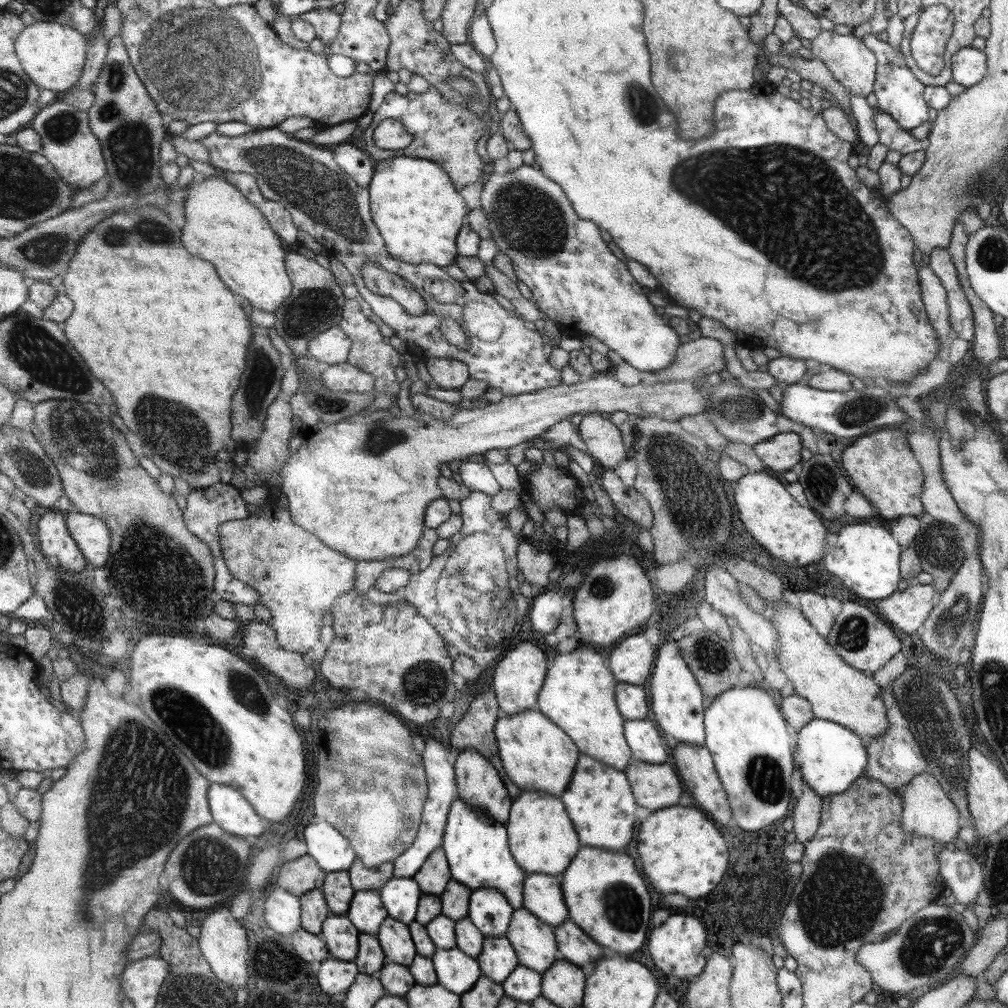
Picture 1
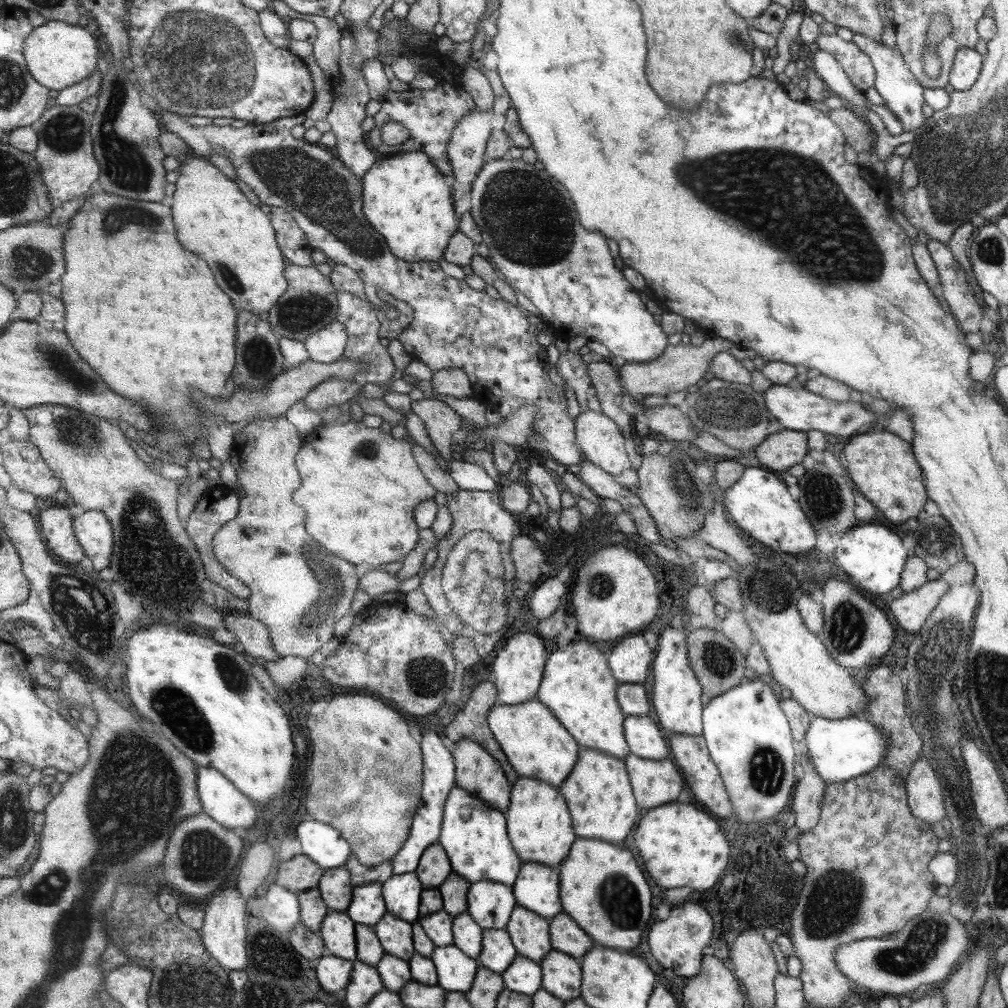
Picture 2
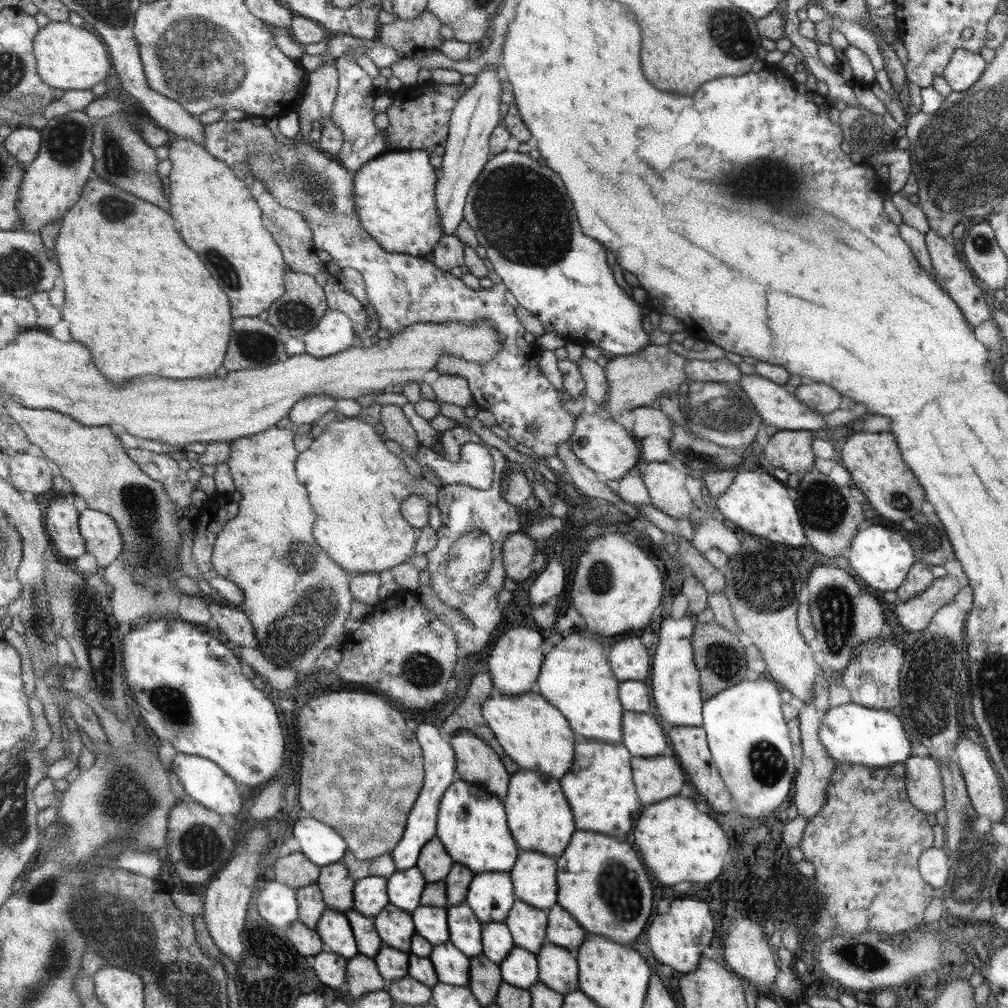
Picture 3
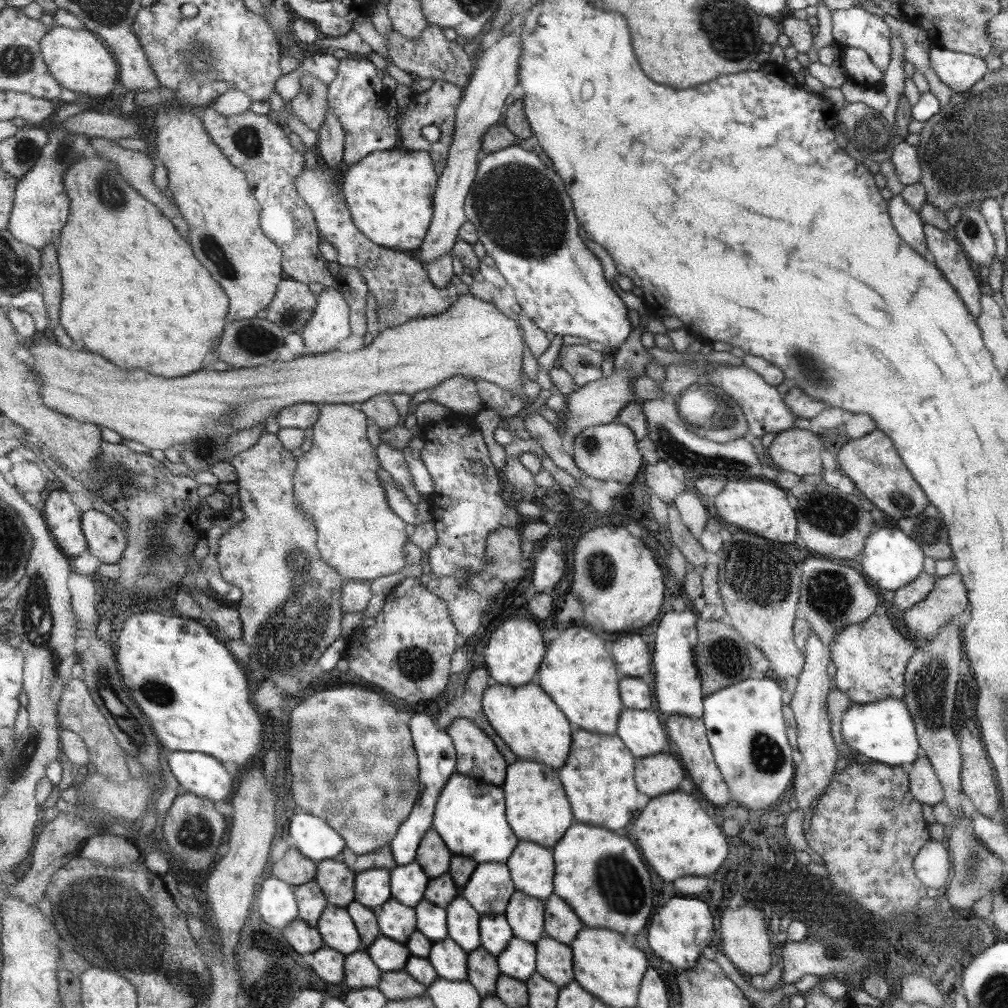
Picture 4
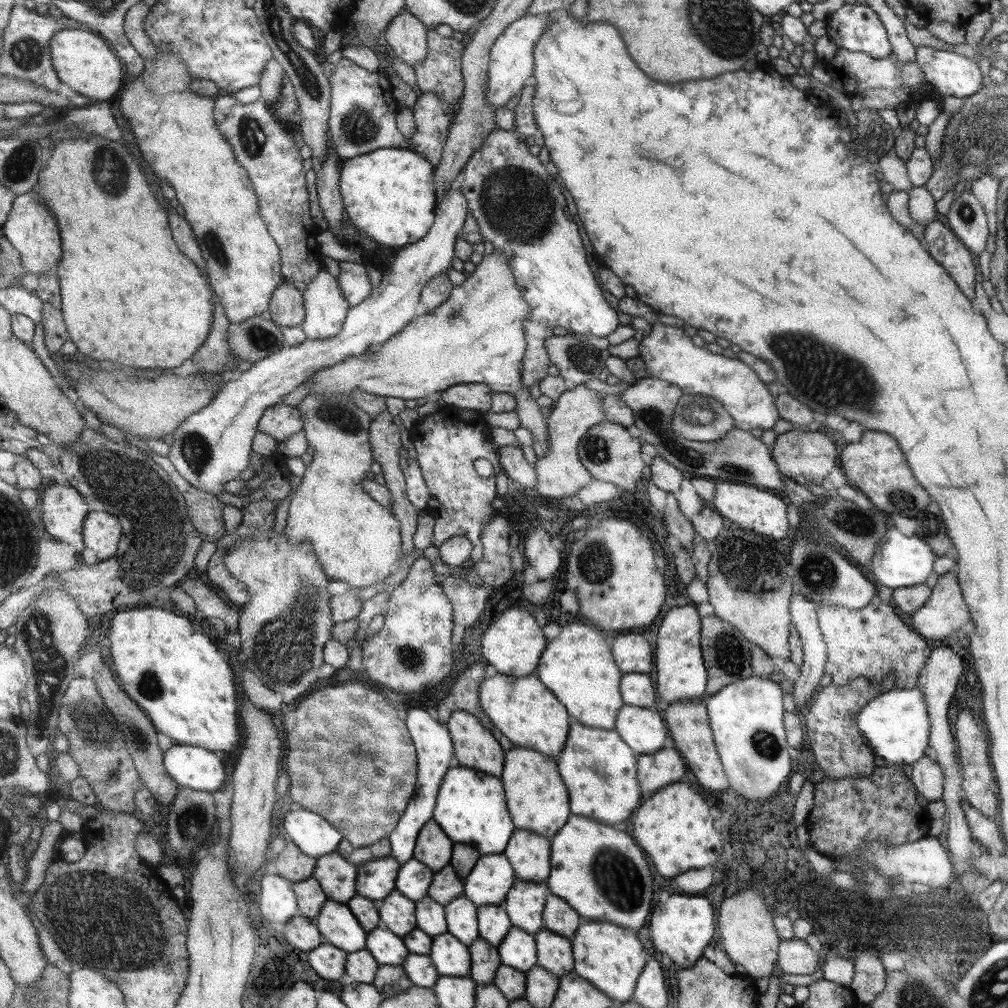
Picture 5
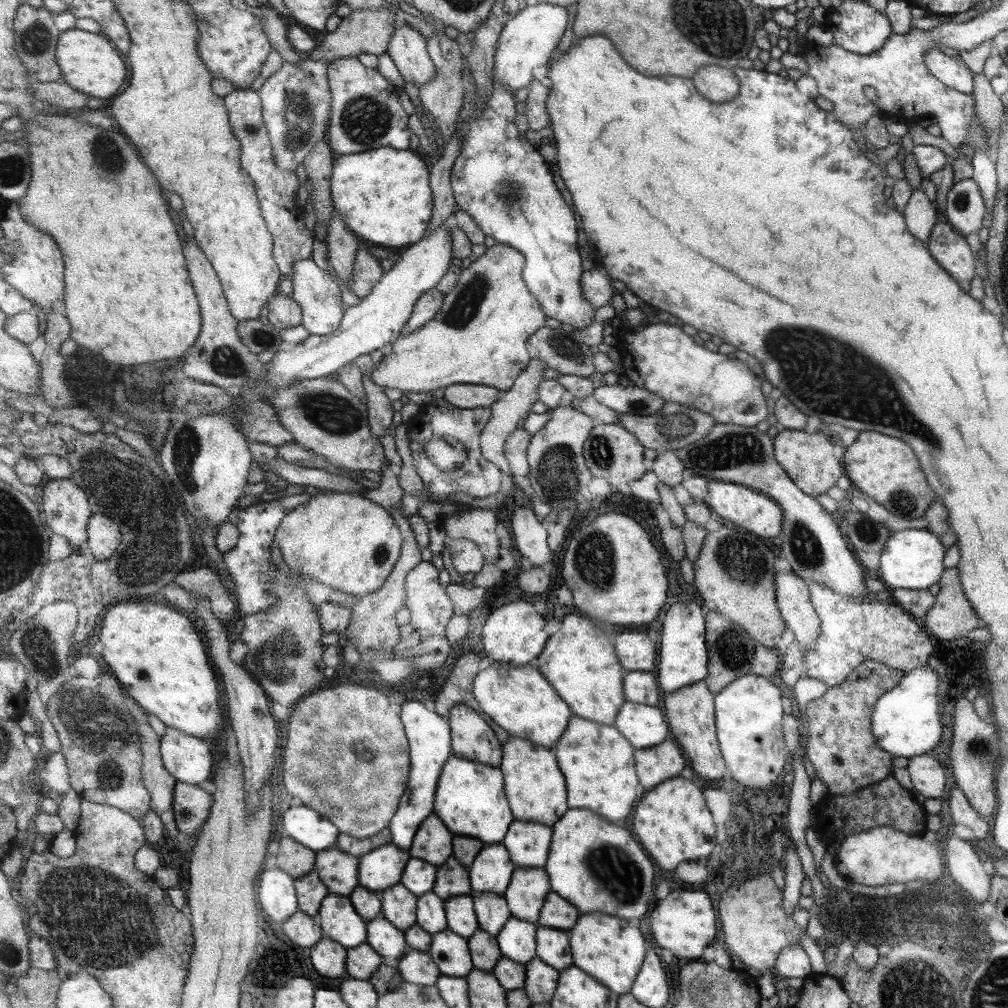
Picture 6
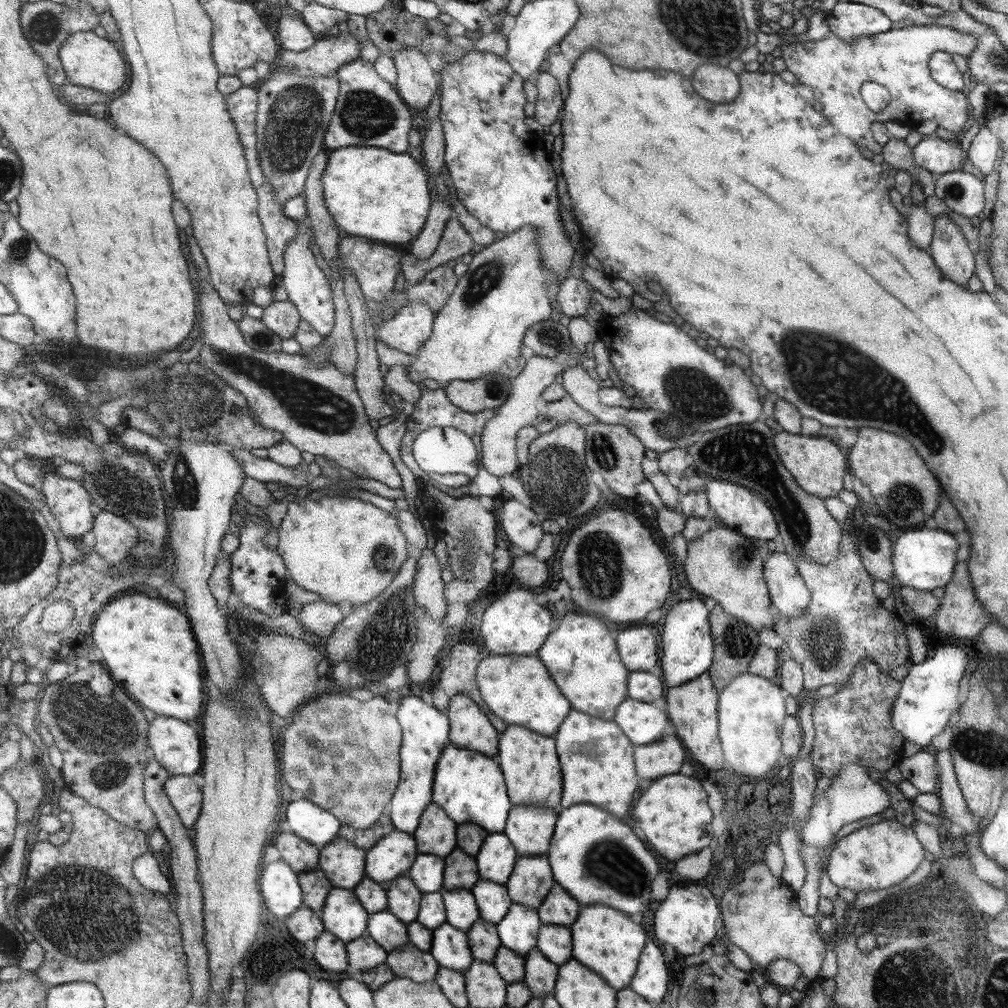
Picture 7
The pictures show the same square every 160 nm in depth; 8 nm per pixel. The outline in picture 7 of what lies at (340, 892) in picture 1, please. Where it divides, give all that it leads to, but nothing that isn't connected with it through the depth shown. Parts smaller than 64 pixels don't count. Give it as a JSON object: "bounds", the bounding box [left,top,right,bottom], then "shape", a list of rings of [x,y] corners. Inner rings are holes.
{"bounds":[320,836,367,890],"shape":[[[339,836],[320,849],[320,867],[334,888],[355,890],[367,877],[367,849]]]}

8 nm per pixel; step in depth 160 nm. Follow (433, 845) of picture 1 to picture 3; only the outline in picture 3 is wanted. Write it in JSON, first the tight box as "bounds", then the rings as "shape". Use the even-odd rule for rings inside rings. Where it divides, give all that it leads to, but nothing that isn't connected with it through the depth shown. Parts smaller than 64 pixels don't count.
{"bounds":[391,724,458,871],"shape":[[[421,724],[421,726],[418,725],[415,732],[418,734],[419,743],[424,750],[426,782],[419,795],[419,800],[410,812],[403,838],[391,852],[398,870],[402,871],[417,867],[423,847],[437,836],[438,814],[443,795],[458,777],[458,756],[450,740],[442,735],[440,728],[433,724]]]}

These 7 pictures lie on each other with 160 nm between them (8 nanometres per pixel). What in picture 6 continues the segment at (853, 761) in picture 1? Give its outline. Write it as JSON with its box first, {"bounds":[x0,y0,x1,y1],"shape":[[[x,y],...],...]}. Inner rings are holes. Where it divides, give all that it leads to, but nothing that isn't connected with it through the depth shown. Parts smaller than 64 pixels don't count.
{"bounds":[871,668,941,758],"shape":[[[915,668],[904,674],[897,686],[885,691],[874,704],[871,713],[871,734],[885,752],[889,751],[892,756],[911,758],[927,754],[929,748],[937,746],[941,736],[941,722],[939,722],[939,702],[937,698],[937,674],[929,668]]]}

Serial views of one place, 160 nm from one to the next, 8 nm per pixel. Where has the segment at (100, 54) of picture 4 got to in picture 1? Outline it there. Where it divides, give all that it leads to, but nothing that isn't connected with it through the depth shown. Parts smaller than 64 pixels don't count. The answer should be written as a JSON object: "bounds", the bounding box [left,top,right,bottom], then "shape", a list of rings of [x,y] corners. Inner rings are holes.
{"bounds":[16,21,92,96],"shape":[[[37,21],[26,27],[16,42],[16,51],[23,68],[41,89],[55,92],[58,96],[71,91],[79,82],[87,64],[88,49],[92,37],[84,35],[72,26],[58,22]]]}

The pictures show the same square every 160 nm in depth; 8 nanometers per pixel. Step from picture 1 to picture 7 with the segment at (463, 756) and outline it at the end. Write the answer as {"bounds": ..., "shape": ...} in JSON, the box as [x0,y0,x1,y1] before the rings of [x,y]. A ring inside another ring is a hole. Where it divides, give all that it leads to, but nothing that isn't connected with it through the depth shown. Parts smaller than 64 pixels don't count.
{"bounds":[448,694,497,758],"shape":[[[456,694],[451,698],[448,714],[453,745],[491,758],[497,756],[497,732],[480,704],[466,694]]]}

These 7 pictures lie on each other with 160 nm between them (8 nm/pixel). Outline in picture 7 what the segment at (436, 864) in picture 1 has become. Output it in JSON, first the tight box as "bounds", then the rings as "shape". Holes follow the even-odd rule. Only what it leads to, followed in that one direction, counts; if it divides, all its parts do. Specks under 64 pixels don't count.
{"bounds":[414,803,459,858],"shape":[[[431,803],[414,832],[419,852],[447,858],[458,847],[458,828],[459,825],[440,804]]]}

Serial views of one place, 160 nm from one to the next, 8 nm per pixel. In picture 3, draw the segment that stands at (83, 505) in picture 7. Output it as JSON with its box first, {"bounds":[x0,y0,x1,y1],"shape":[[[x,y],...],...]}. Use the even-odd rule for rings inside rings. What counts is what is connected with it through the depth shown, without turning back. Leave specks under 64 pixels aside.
{"bounds":[46,494,88,559],"shape":[[[75,494],[59,496],[46,512],[46,531],[58,554],[66,558],[77,559],[88,553],[80,528],[80,513],[75,508]]]}

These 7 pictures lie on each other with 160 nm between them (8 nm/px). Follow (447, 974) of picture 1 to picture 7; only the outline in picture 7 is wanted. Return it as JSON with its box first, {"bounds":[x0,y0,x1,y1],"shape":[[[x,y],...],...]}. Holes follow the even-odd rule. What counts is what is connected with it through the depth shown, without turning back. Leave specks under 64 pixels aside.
{"bounds":[431,922,476,972],"shape":[[[448,922],[434,930],[431,954],[442,967],[466,972],[476,959],[468,933]]]}

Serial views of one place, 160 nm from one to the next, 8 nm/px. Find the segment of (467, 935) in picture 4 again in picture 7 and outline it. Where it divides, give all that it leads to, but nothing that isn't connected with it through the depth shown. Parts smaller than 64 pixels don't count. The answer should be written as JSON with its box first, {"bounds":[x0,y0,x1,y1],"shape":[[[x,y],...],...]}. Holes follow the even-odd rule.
{"bounds":[441,888,482,933],"shape":[[[443,888],[441,893],[448,912],[448,923],[468,933],[482,917],[474,892],[465,888],[455,888],[455,890]]]}

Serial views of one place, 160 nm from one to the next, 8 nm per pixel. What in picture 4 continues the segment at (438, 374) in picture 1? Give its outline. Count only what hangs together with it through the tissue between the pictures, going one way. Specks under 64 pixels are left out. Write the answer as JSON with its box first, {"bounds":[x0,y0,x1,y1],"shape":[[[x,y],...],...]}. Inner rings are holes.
{"bounds":[427,376,486,416],"shape":[[[454,376],[437,388],[429,389],[427,393],[432,402],[446,406],[455,413],[475,416],[486,408],[478,384],[466,376]]]}

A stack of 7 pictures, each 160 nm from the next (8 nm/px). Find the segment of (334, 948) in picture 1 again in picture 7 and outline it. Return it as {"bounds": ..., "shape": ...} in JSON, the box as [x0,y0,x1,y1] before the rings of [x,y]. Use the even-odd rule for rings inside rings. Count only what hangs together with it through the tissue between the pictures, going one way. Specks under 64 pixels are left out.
{"bounds":[321,888,370,943],"shape":[[[334,888],[321,912],[326,930],[348,943],[367,936],[370,913],[357,893],[345,888]]]}

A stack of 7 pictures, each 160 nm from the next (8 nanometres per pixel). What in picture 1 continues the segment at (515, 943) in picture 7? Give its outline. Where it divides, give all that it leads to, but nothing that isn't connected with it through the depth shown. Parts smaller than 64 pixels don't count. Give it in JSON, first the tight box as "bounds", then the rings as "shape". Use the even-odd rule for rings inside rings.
{"bounds":[501,965,542,1003],"shape":[[[519,965],[519,968],[514,969],[515,972],[511,971],[511,976],[507,976],[501,984],[505,994],[524,1003],[537,999],[541,994],[542,974],[525,965]]]}

